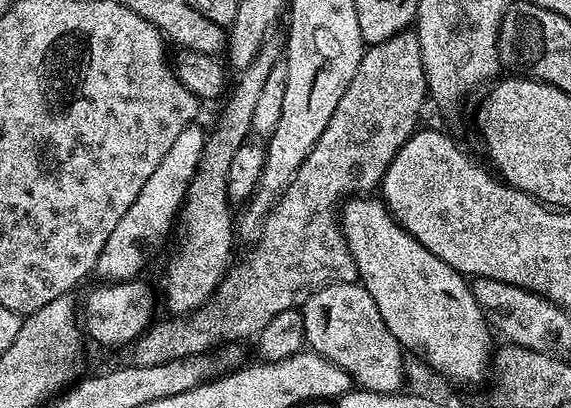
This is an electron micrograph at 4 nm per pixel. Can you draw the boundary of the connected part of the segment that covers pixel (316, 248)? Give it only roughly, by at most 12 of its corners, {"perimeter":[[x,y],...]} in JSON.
{"perimeter":[[417,31],[369,45],[324,134],[185,322],[135,368],[257,337],[355,283],[336,204],[369,193],[428,100]]}

